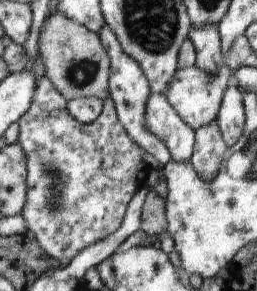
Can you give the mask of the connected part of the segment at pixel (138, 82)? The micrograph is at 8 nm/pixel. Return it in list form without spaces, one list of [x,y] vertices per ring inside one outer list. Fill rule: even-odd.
[[[105,25],[99,35],[102,45],[108,52],[110,60],[110,73],[108,78],[107,97],[112,99],[116,106],[117,116],[119,117],[121,124],[125,126],[128,134],[146,153],[150,153],[160,161],[160,165],[165,166],[172,159],[172,155],[169,153],[169,149],[165,142],[161,140],[157,135],[150,133],[150,130],[145,125],[145,111],[148,107],[149,97],[152,95],[152,89],[150,87],[150,81],[148,81],[140,63],[138,63],[133,57],[130,57],[126,50],[123,49],[121,42],[115,33],[110,29],[110,26]]]

